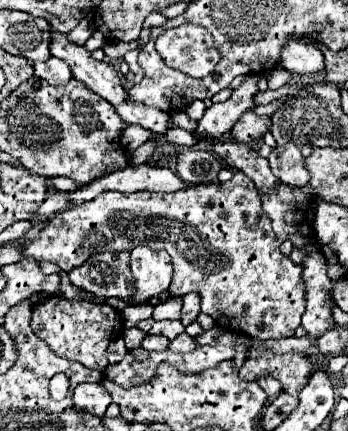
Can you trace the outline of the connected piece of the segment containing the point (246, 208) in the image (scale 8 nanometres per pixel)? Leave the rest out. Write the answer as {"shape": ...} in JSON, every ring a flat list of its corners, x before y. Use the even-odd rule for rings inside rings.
{"shape":[[237,172,229,182,199,184,191,186,189,190,171,194,103,192,91,202,83,202,71,210,57,212,55,218,49,220,47,228,41,230,39,238,25,244,25,256,35,260,49,260,63,268,63,272,69,272,97,252,131,252,135,246,165,248,175,268,169,292,173,296,197,292,201,296,201,312,209,314,219,328,259,340,269,340,289,338,301,326,301,316,305,312,305,288,301,280,303,268,281,254,279,240,271,228,271,220,261,212,259,192,255,184,251,184,251,178,243,176,243,172]]}

